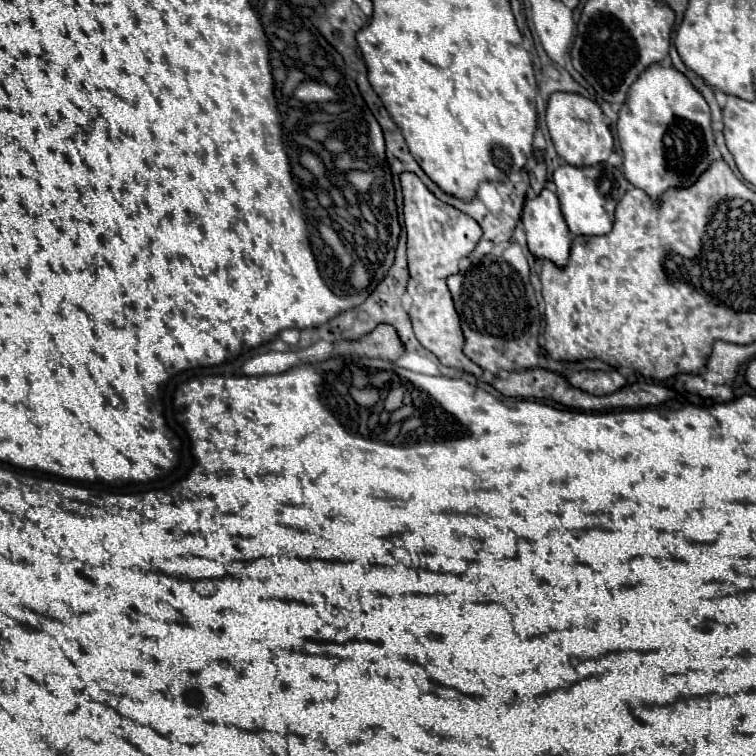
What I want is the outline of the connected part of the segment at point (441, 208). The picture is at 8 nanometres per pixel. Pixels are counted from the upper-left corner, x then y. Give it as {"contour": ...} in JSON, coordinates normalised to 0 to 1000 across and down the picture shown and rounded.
{"contour":[[[534,226],[529,231],[532,261],[534,261],[534,295],[540,308],[540,388],[545,393],[545,406],[540,411],[548,430],[553,451],[571,464],[585,483],[614,488],[630,499],[638,496],[638,488],[627,483],[614,467],[614,443],[608,438],[608,422],[598,401],[595,382],[590,377],[593,364],[606,361],[606,348],[611,340],[622,337],[638,313],[635,295],[611,282],[608,276],[582,266],[553,231]]]}

